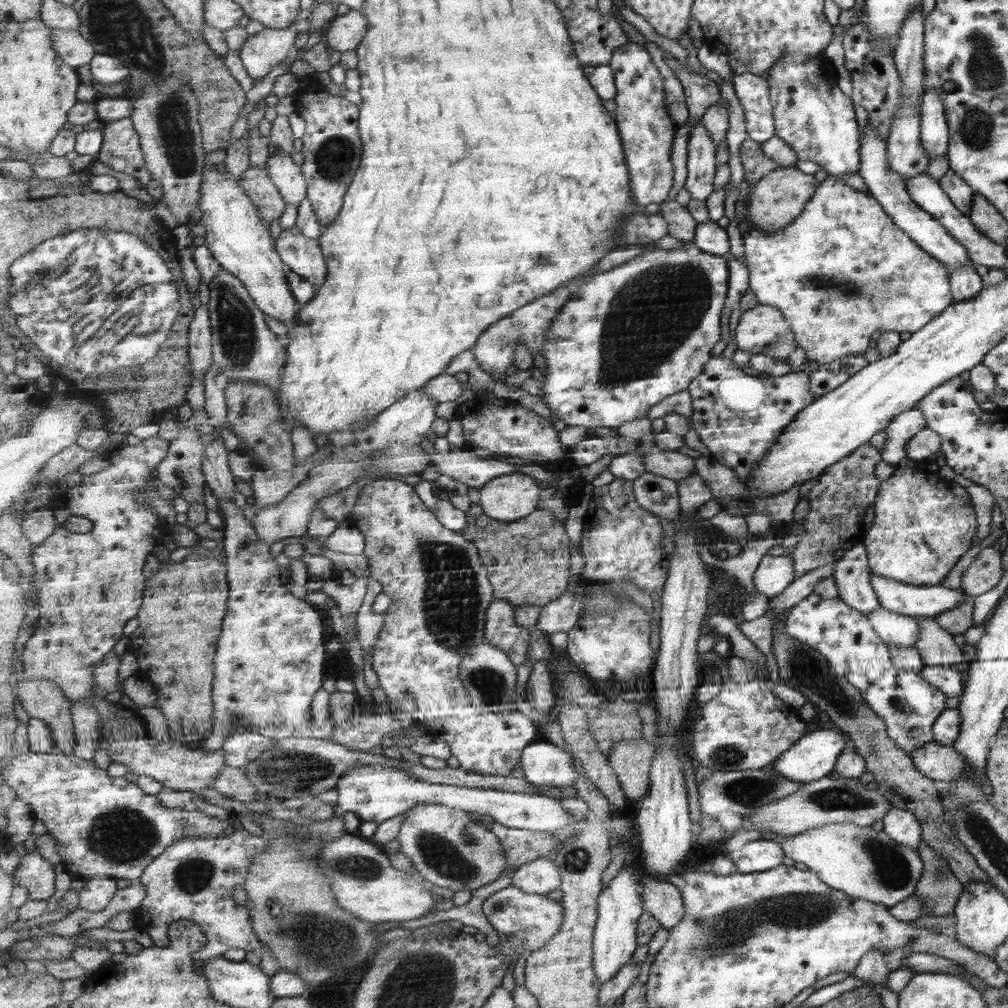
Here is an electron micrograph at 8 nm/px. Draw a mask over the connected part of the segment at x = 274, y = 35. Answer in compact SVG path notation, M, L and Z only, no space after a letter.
M265 28L259 34L250 35L239 55L250 78L256 81L269 76L293 52L298 35L295 28Z

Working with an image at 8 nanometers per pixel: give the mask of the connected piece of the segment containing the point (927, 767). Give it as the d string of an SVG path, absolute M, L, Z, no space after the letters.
M933 741L907 754L922 775L945 784L956 782L968 770L968 764L953 747Z

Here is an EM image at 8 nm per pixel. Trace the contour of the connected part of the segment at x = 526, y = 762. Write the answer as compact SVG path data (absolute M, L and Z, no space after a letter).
M538 739L529 744L522 754L521 762L525 778L536 786L576 786L578 770L574 765L573 753L569 754L547 740Z

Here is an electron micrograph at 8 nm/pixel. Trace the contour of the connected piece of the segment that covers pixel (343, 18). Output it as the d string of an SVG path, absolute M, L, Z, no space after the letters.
M350 10L338 16L325 32L324 39L329 50L339 52L356 51L368 36L368 18L365 13Z

